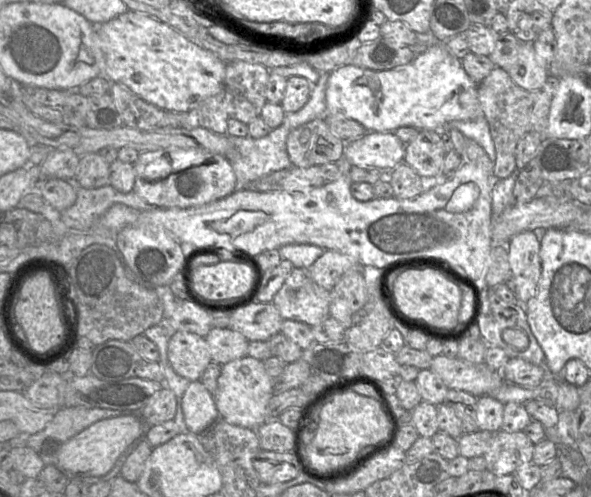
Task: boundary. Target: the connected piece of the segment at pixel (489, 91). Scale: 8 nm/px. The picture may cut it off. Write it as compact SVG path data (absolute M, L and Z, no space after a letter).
M495 67L479 84L478 100L495 146L493 175L503 179L516 170L518 141L529 132L546 133L553 93L519 87L501 67Z

